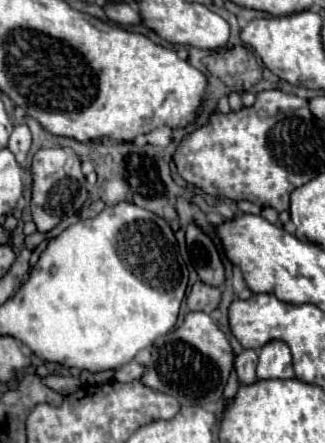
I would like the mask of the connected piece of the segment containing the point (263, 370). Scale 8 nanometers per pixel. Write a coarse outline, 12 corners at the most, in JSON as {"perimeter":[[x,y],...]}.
{"perimeter":[[270,341],[260,349],[258,379],[292,379],[286,343]]}

